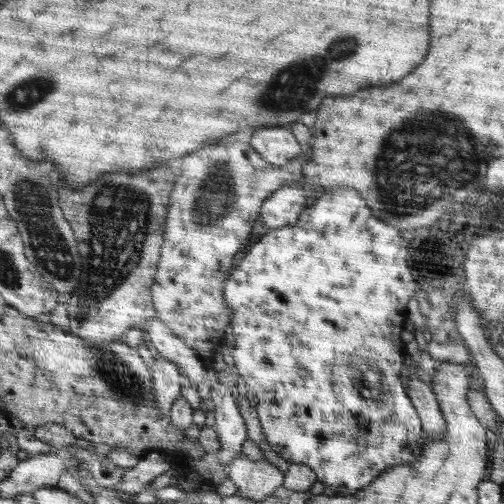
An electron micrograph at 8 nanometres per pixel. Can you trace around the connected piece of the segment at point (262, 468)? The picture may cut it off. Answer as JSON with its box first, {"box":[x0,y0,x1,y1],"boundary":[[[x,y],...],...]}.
{"box":[227,454,285,501],"boundary":[[[244,454],[236,455],[227,470],[230,480],[239,488],[238,493],[255,501],[266,498],[278,486],[283,486],[285,473],[264,458],[254,461]]]}

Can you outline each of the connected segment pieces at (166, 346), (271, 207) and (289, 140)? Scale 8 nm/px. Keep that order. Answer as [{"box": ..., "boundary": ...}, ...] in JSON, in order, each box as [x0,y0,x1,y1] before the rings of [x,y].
[{"box":[144,318,217,386],"boundary":[[[154,318],[146,326],[144,341],[150,341],[156,347],[161,356],[172,361],[179,369],[182,370],[186,378],[194,386],[208,384],[213,386],[217,380],[217,374],[214,368],[207,368],[206,364],[194,354],[191,346],[188,346],[178,335],[170,330],[166,323],[162,324],[161,320]]]},{"box":[261,184,307,229],"boundary":[[[286,184],[264,202],[261,217],[264,226],[279,229],[298,222],[307,207],[306,191],[300,185]]]},{"box":[245,127,302,166],"boundary":[[[284,127],[256,129],[245,137],[264,162],[270,162],[272,166],[284,166],[302,153],[292,131]]]}]

